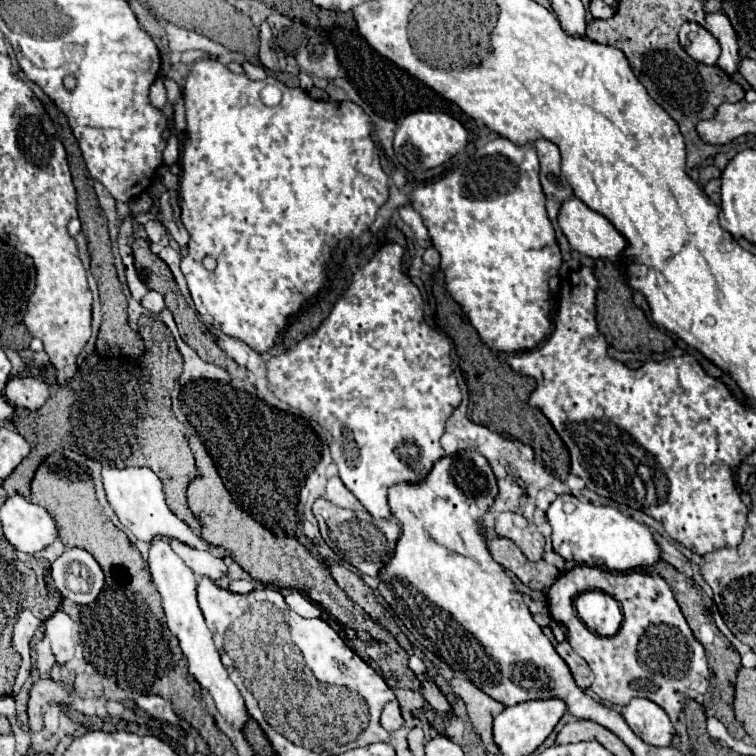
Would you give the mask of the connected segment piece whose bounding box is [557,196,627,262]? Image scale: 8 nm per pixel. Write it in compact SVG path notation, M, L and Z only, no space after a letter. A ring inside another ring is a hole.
M571 196L561 204L557 222L559 222L563 234L567 236L569 244L575 250L579 250L581 254L585 254L593 260L597 260L597 258L605 258L605 260L611 260L611 262L621 262L623 260L621 250L627 246L625 238L615 230L615 226L605 216L601 216L599 212L593 212L591 208L587 208L577 196Z

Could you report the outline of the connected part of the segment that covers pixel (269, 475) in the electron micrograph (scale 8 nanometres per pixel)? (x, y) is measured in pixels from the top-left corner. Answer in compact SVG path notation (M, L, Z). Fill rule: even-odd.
M219 380L187 382L179 398L183 414L199 432L197 436L209 450L235 504L275 532L275 536L295 536L299 528L295 512L299 504L297 494L321 456L321 442L311 424L301 416L277 410L257 396Z

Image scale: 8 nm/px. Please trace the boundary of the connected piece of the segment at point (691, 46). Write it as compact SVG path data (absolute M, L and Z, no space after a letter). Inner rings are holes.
M687 22L681 26L679 42L691 58L703 64L715 64L721 54L721 48L717 40L711 36L711 32L707 32L701 24L695 22Z

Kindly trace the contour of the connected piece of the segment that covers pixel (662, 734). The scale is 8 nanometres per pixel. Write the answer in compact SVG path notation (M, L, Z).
M633 698L627 706L621 708L621 714L629 728L651 746L671 746L673 724L655 702L647 698Z

